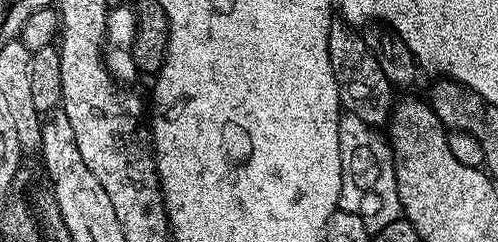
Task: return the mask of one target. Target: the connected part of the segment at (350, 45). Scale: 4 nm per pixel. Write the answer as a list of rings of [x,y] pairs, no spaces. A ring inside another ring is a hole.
[[[337,18],[329,25],[329,41],[327,50],[331,58],[331,70],[335,74],[335,82],[339,86],[339,98],[342,109],[355,118],[363,118],[363,122],[374,126],[388,125],[393,114],[395,103],[395,87],[380,68],[375,55],[365,44],[364,35],[356,32],[344,20]]]

